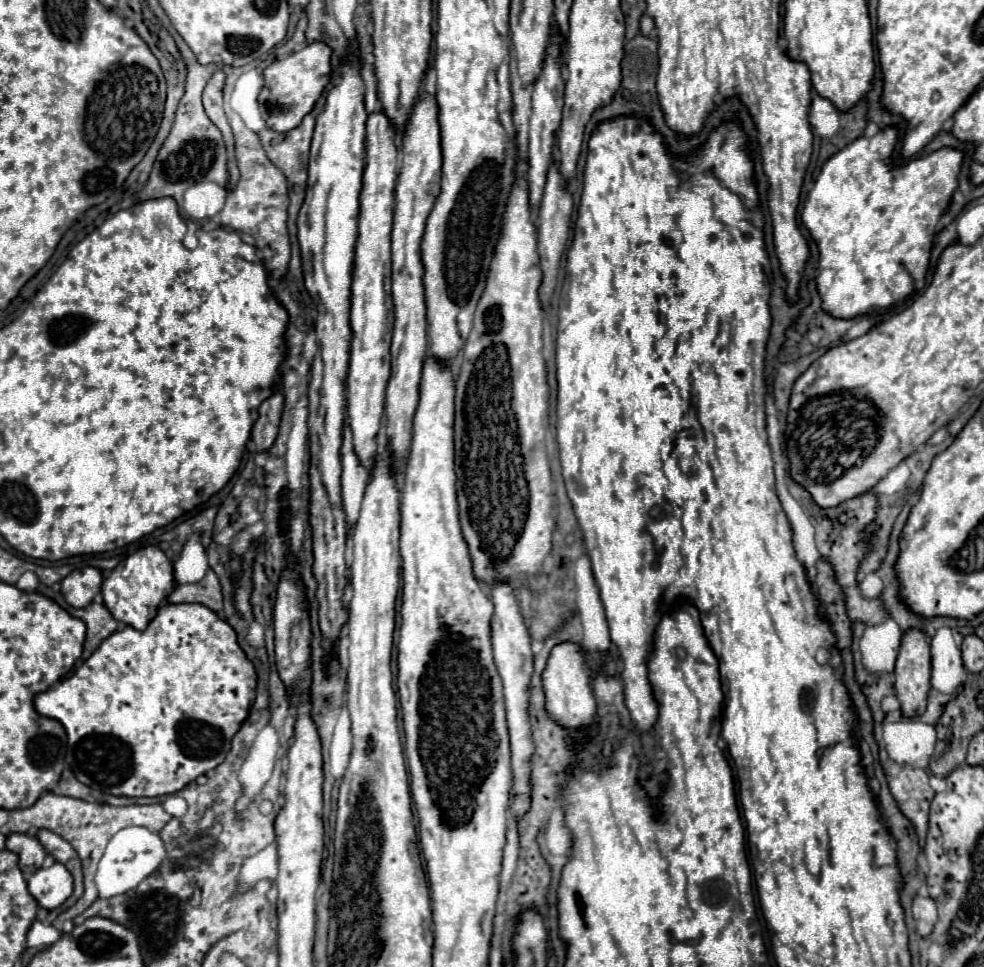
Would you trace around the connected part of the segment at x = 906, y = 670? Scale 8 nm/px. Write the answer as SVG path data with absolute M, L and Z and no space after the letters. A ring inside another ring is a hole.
M917 628L905 632L893 672L895 696L905 718L921 716L925 712L927 694L931 690L931 654L925 634Z

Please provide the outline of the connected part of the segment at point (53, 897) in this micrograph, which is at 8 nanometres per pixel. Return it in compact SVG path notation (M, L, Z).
M55 862L49 868L37 870L27 880L31 896L37 900L37 904L45 910L53 910L61 906L73 892L73 876L63 868L63 864Z

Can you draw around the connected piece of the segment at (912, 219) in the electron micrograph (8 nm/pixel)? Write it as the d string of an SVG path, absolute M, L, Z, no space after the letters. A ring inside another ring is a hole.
M885 128L871 138L857 138L855 142L833 154L823 164L815 186L811 188L803 204L801 220L819 248L819 274L815 278L815 284L821 296L821 308L833 318L849 320L853 316L871 314L923 292L929 252L937 236L935 226L943 216L945 208L949 206L953 190L957 188L963 152L953 148L941 148L933 154L895 168L889 164L895 142L897 130ZM907 274L913 280L913 288L907 288Z

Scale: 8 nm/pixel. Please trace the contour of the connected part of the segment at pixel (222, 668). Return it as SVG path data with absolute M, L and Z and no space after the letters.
M167 604L159 608L159 612L147 624L145 630L123 626L117 632L113 632L107 640L103 640L103 644L71 676L59 680L55 686L35 696L35 710L41 716L55 718L65 726L67 730L65 760L79 782L87 784L89 788L101 790L103 794L115 794L115 796L165 796L165 794L179 792L189 782L193 782L199 774L217 768L225 760L227 752L231 750L231 738L237 734L239 726L247 718L249 706L255 700L255 684L257 684L255 668L245 656L245 652L241 650L241 646L237 644L235 630L225 620L221 620L215 612L211 612L203 604Z

